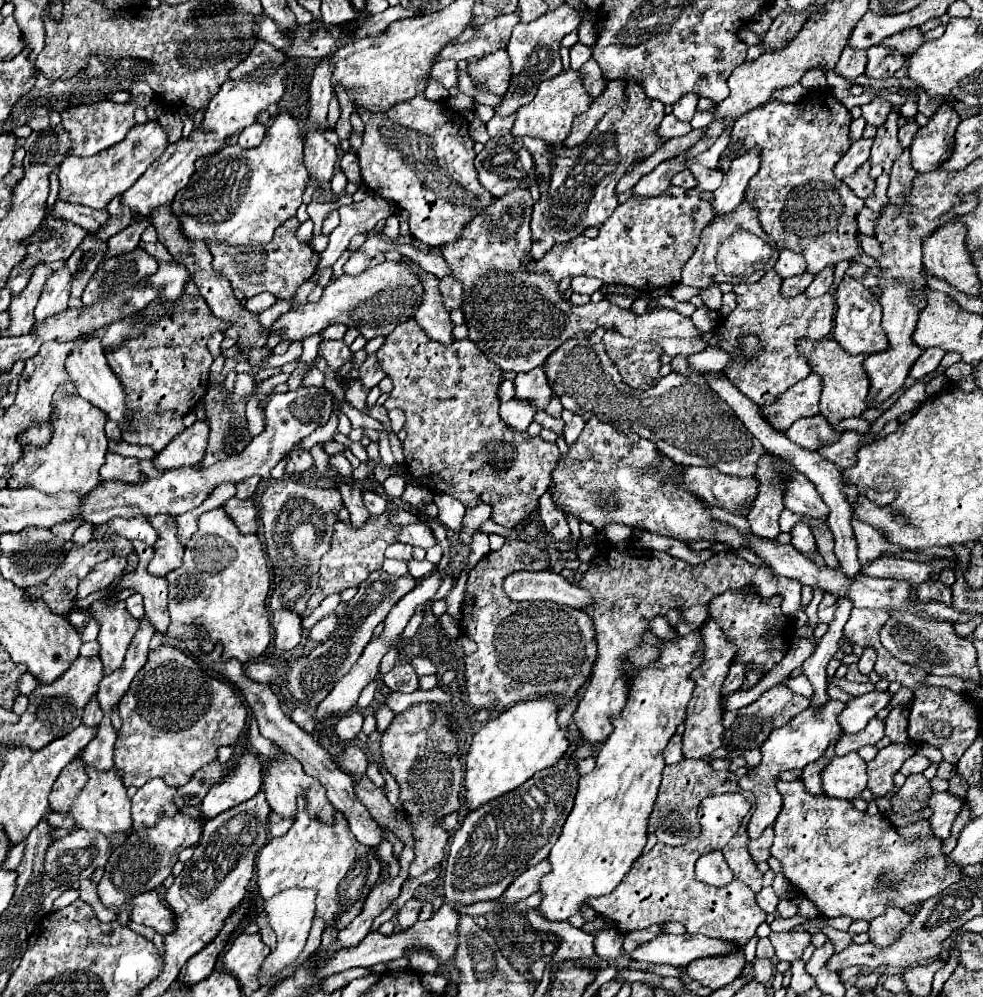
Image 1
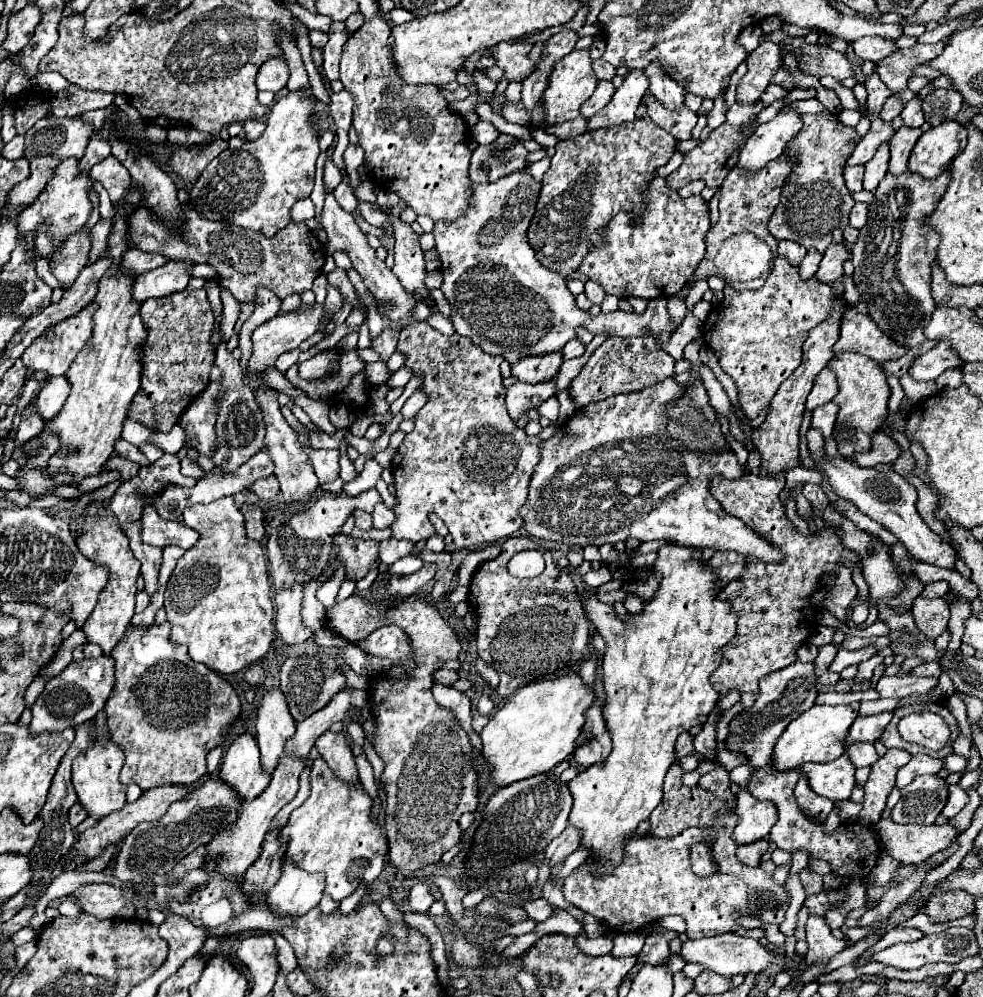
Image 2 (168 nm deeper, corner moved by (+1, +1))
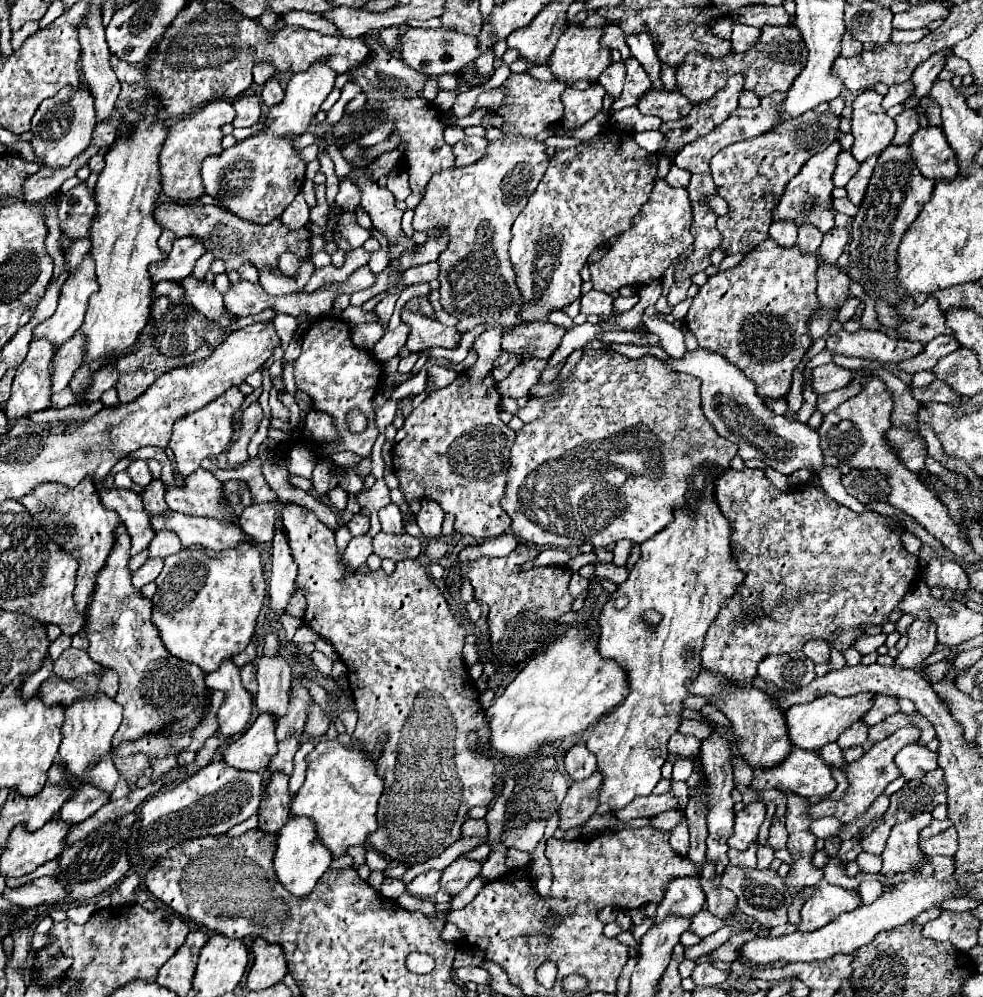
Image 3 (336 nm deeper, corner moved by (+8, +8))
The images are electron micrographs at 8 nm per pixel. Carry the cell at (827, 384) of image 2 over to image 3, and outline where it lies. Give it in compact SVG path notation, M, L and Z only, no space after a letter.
M833 362L825 364L825 366L817 366L813 368L813 390L817 394L825 394L825 392L831 392L831 390L837 390L837 388L843 388L847 386L851 380L855 378L855 372L853 370L845 370Z

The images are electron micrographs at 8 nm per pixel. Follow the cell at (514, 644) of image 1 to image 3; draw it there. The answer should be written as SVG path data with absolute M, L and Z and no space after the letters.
M521 544L505 558L487 558L469 560L461 564L461 576L469 578L475 588L475 600L489 606L489 630L493 654L499 662L517 666L531 656L539 654L555 636L559 636L561 626L555 620L561 614L571 612L573 596L569 594L569 580L573 572L567 566L533 566L527 572L521 572L521 564L537 558L537 548Z

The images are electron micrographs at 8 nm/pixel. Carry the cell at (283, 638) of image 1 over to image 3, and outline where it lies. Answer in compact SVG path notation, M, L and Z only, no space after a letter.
M275 530L273 538L273 564L269 576L269 596L271 608L285 612L289 598L293 596L293 582L297 576L297 564L289 550L289 540L283 530Z

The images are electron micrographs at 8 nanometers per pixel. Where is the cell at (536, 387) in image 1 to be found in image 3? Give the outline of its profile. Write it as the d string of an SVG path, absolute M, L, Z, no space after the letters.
M529 322L503 328L503 348L507 352L519 354L519 348L531 348L533 358L549 358L567 330L551 322Z

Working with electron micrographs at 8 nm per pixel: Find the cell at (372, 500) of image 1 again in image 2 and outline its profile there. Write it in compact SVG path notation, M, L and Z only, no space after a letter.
M378 503L372 511L372 519L374 519L374 527L378 529L384 529L384 527L390 527L392 521L394 521L394 513L392 509L388 509L384 503Z

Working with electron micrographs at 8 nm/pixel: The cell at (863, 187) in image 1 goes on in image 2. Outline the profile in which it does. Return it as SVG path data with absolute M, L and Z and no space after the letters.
M844 167L844 179L846 179L846 187L850 193L862 191L862 175L864 175L864 167Z

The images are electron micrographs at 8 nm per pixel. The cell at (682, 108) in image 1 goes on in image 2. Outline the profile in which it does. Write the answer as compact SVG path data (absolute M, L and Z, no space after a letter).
M650 63L650 67L646 67L644 73L650 81L650 91L666 109L680 111L684 107L686 89L678 87L678 83L674 83L672 79L666 79L666 75L662 75L662 67L658 67L658 63Z

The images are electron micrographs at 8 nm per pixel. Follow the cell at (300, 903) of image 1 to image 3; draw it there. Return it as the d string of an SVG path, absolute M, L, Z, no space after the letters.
M289 816L287 824L279 830L277 840L277 852L275 852L275 872L279 882L295 896L309 894L317 880L323 876L323 872L329 868L333 860L333 854L317 840L315 822L311 822L307 816Z

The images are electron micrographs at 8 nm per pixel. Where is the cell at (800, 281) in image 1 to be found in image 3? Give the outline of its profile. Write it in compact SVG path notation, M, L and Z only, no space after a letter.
M803 224L799 226L799 238L797 238L797 246L803 252L817 252L817 248L821 246L821 238L823 234L819 232L819 228L811 226L811 224Z

